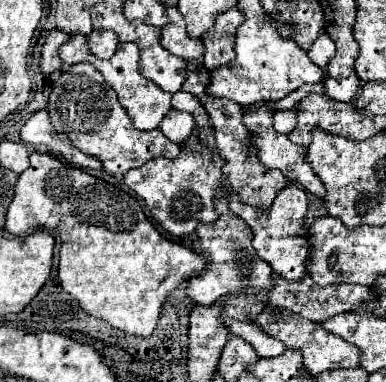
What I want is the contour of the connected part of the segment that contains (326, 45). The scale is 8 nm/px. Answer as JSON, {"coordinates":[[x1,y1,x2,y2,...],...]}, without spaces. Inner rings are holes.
{"coordinates":[[323,33,323,35,319,35,317,39,315,39,315,43,313,43,313,47,309,49,309,59,313,61,313,63,317,63,323,71,327,69,327,63,331,61,331,57,335,55,335,43,329,39,329,35,327,33]]}

